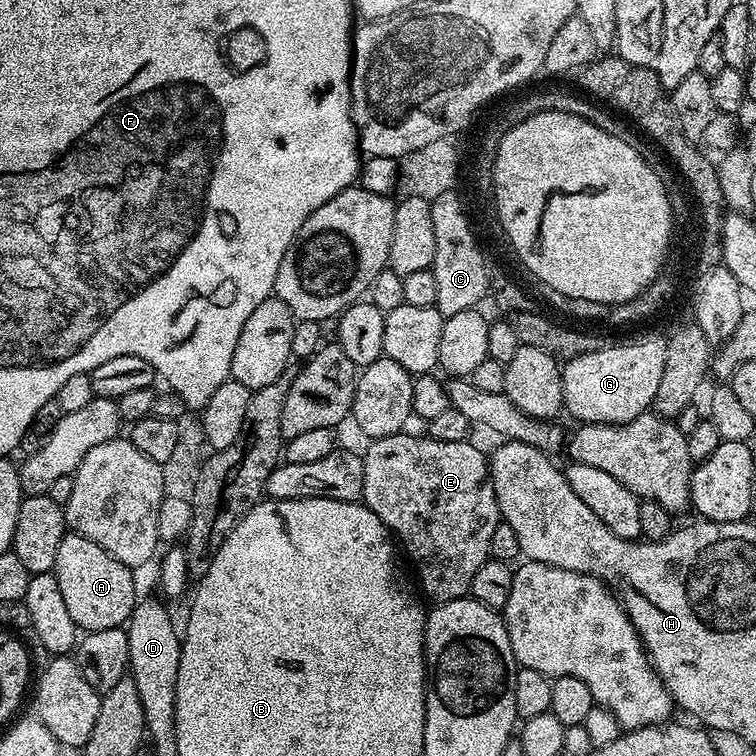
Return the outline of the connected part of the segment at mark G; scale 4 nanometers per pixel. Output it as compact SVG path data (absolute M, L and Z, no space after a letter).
M636 340L633 344L612 344L609 348L597 346L593 352L576 356L563 365L562 394L566 412L580 424L625 424L645 415L655 405L658 381L666 367L666 343L661 340Z

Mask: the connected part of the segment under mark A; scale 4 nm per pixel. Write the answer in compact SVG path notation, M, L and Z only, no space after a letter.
M65 534L62 538L62 546L58 546L58 558L54 575L58 587L62 589L62 598L66 601L70 618L74 618L77 629L85 633L98 630L110 630L111 628L124 628L128 619L132 617L132 611L136 609L138 593L136 593L136 580L133 569L128 568L118 558L111 556L98 542L90 542L90 538L75 534Z

